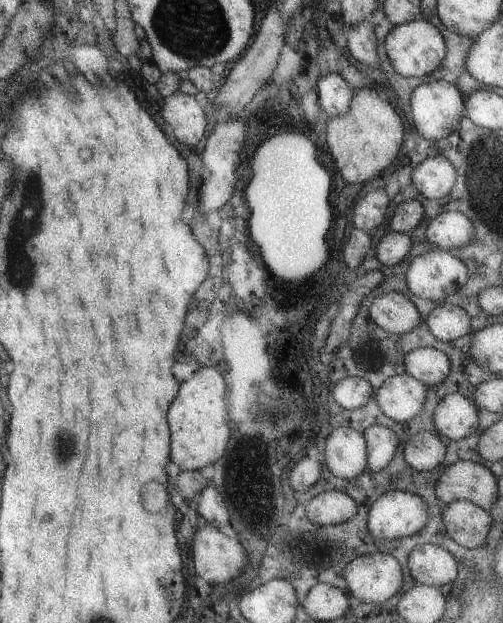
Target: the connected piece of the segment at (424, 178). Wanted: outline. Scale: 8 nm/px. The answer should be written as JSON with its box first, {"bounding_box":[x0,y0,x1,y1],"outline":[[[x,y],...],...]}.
{"bounding_box":[412,156,456,200],"outline":[[[438,156],[422,160],[412,170],[412,184],[422,194],[422,198],[428,200],[444,200],[448,194],[452,194],[456,174],[448,160],[442,160]]]}

